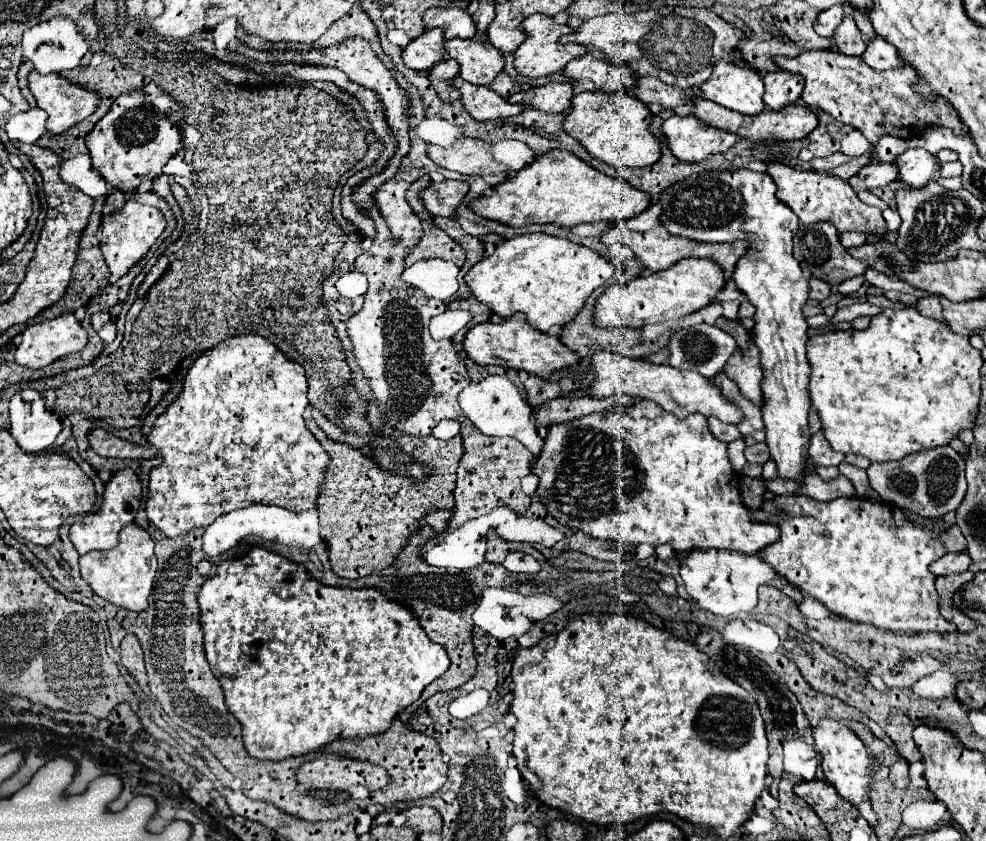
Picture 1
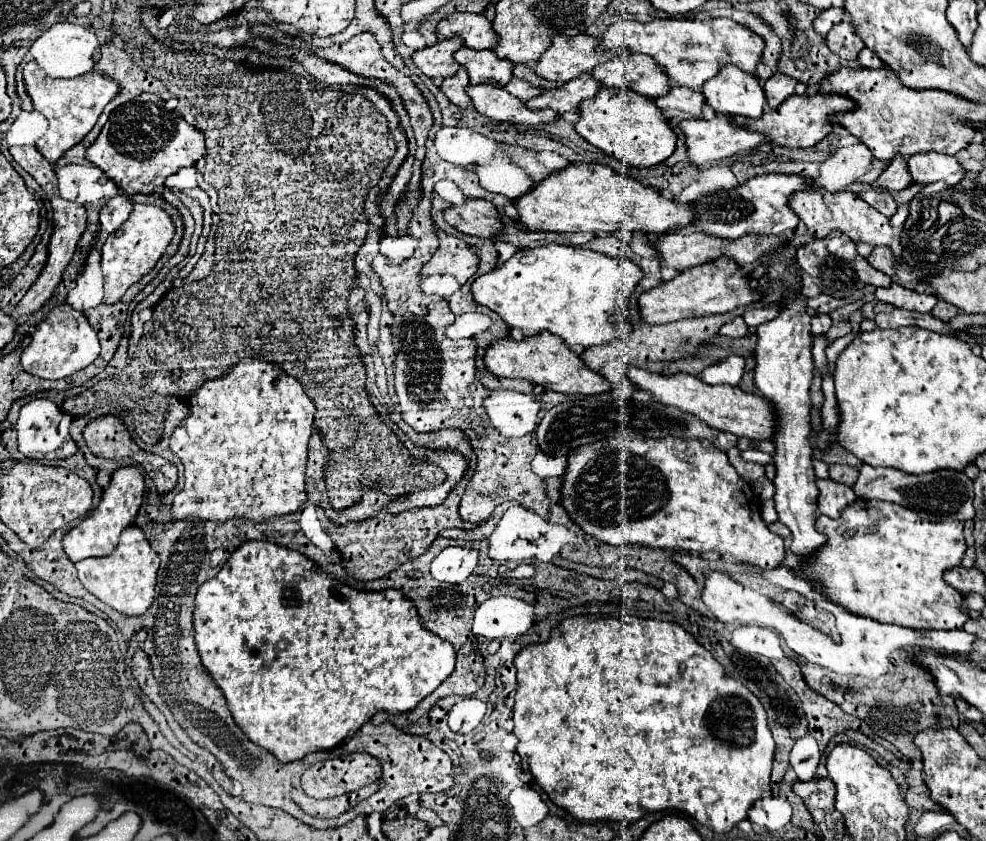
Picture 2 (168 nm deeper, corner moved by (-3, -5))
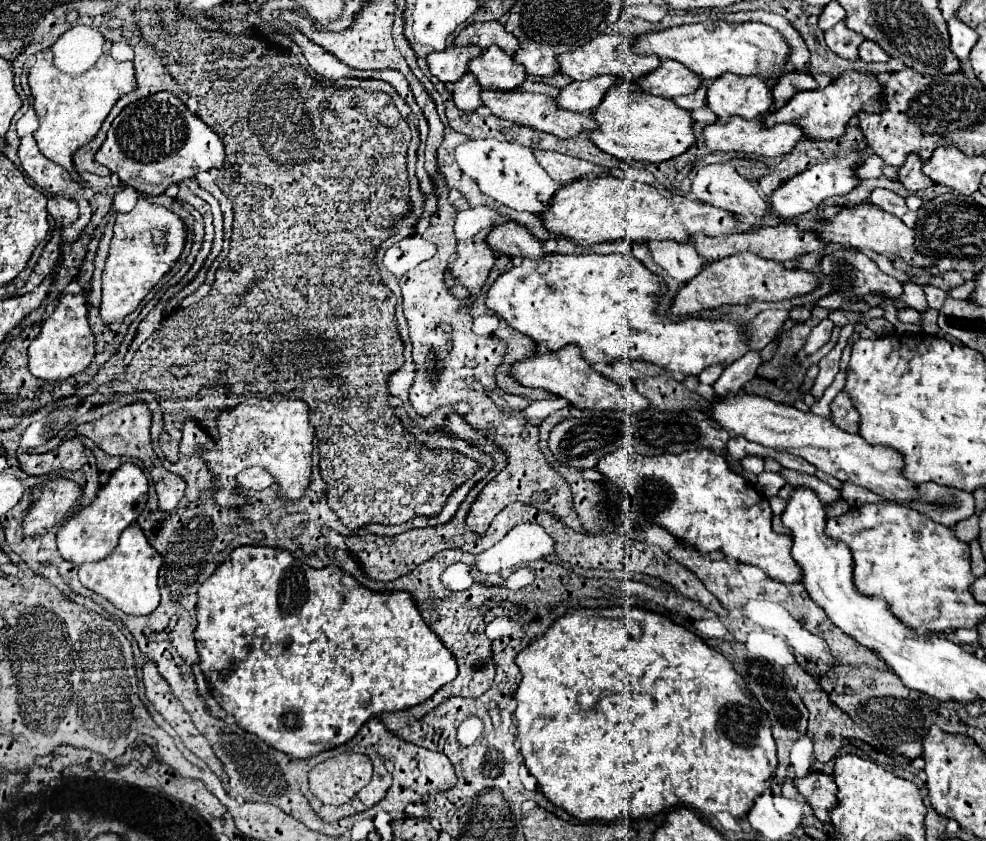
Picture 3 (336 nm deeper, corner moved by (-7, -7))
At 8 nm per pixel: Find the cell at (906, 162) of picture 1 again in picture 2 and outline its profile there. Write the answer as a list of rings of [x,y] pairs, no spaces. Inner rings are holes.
[[[924,152],[908,158],[908,168],[918,184],[932,184],[944,180],[948,186],[962,182],[966,170],[954,156],[944,156],[940,152]]]

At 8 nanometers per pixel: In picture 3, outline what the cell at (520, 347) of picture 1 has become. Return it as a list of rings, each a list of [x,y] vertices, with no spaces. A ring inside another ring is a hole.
[[[568,344],[556,352],[536,354],[528,360],[520,360],[512,364],[512,378],[530,388],[544,388],[550,394],[566,398],[576,408],[590,410],[624,410],[624,412],[640,412],[648,406],[648,400],[640,396],[634,388],[622,388],[606,376],[598,374],[580,354],[580,348]]]

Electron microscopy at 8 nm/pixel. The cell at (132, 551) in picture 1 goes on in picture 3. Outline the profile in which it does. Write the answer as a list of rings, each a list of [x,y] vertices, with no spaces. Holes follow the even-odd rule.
[[[132,524],[122,532],[116,550],[108,558],[80,566],[78,578],[88,590],[94,590],[96,594],[104,596],[122,612],[138,616],[138,614],[150,614],[152,610],[156,610],[160,602],[160,592],[158,592],[160,566],[162,566],[160,554],[148,544],[142,528],[138,524]]]

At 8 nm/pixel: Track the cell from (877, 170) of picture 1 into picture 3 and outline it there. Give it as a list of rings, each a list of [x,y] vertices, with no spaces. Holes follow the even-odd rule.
[[[908,154],[908,160],[898,168],[898,182],[912,192],[924,190],[932,184],[932,180],[922,174],[922,158],[916,154]]]

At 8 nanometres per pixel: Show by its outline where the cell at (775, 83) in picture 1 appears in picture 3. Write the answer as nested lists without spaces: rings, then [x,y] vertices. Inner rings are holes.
[[[788,72],[782,74],[776,82],[776,86],[772,88],[772,96],[774,96],[774,106],[782,108],[794,94],[804,92],[804,90],[816,90],[818,84],[810,74],[804,72]]]

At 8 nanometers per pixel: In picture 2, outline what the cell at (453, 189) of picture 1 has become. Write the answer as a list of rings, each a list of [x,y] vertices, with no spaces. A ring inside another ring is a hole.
[[[464,200],[460,206],[448,208],[444,220],[462,234],[478,238],[496,238],[504,228],[496,206],[486,200]]]

